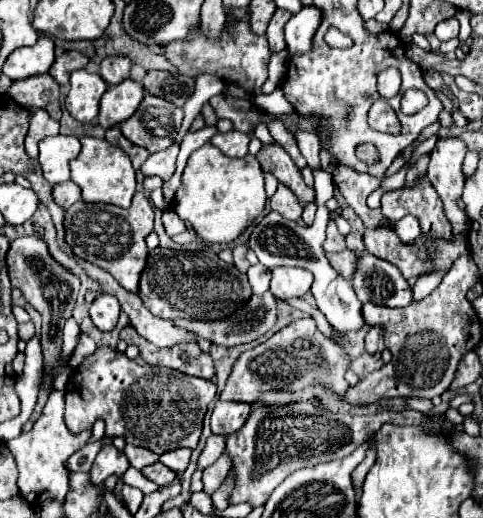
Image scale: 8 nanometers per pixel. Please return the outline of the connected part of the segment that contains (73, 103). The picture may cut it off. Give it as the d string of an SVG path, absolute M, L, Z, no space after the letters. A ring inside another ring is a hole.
M75 70L71 74L71 88L65 98L65 108L71 116L83 124L91 124L99 114L99 100L107 84L99 74L91 74L87 70Z

